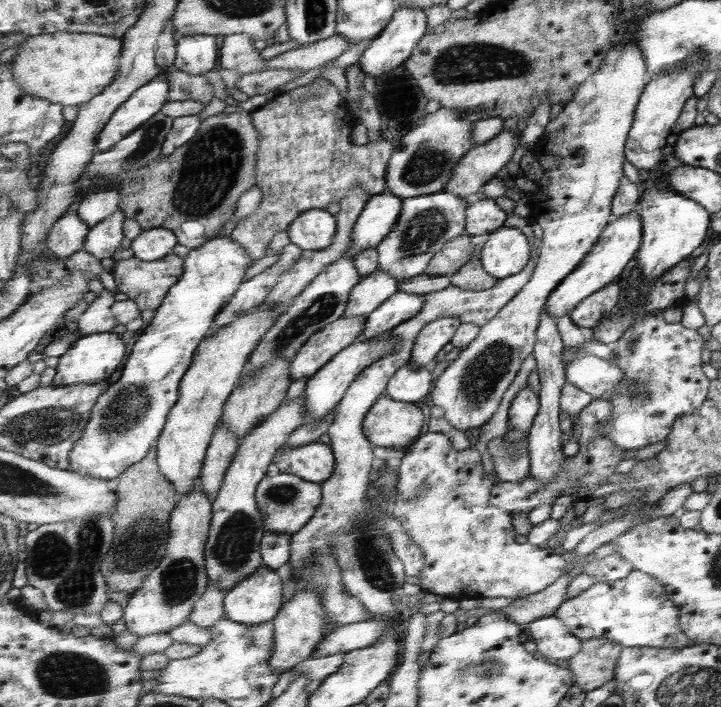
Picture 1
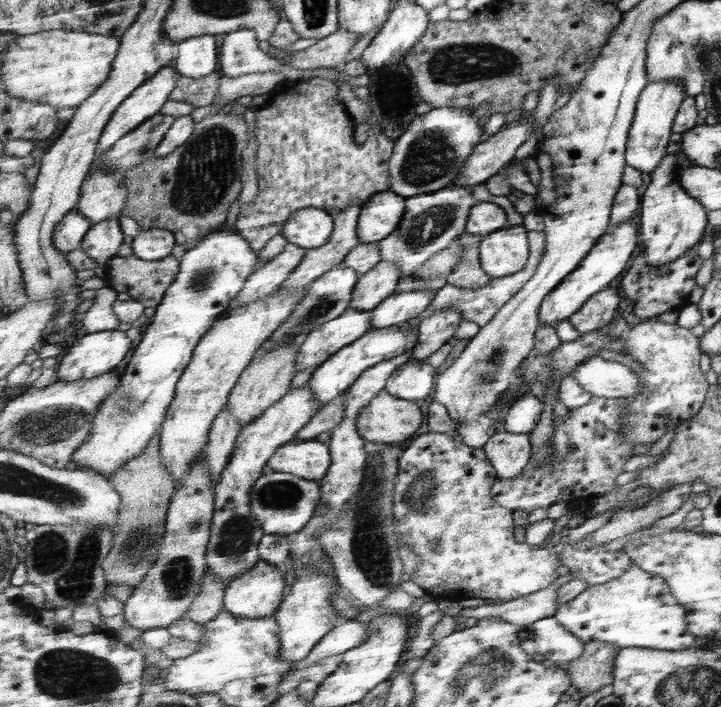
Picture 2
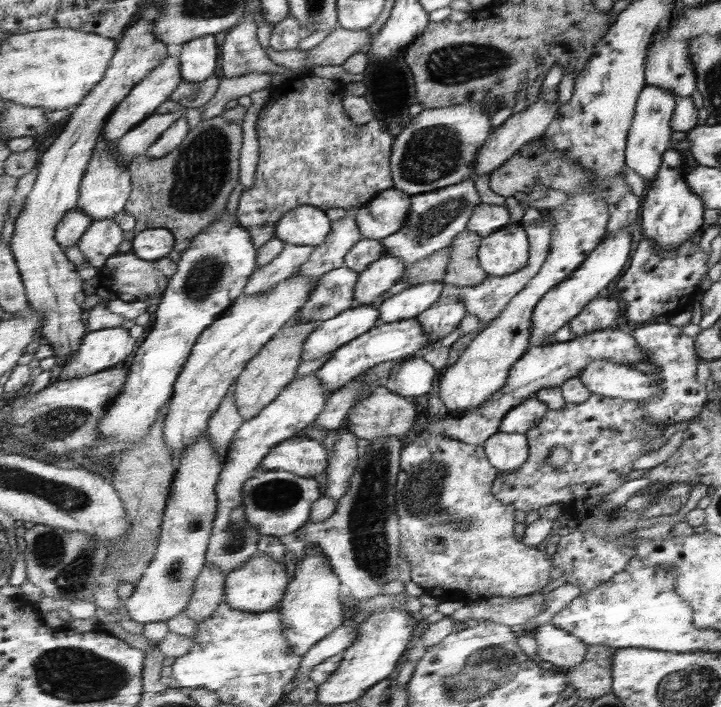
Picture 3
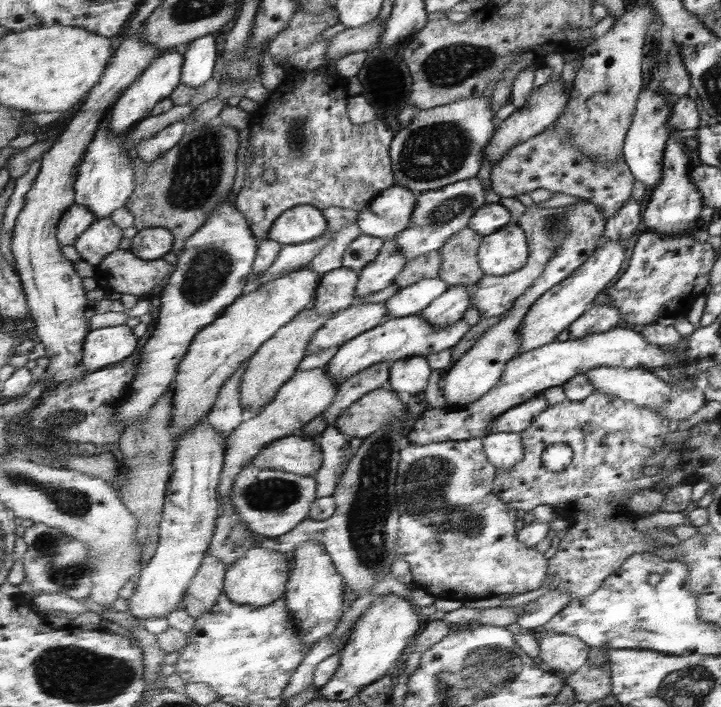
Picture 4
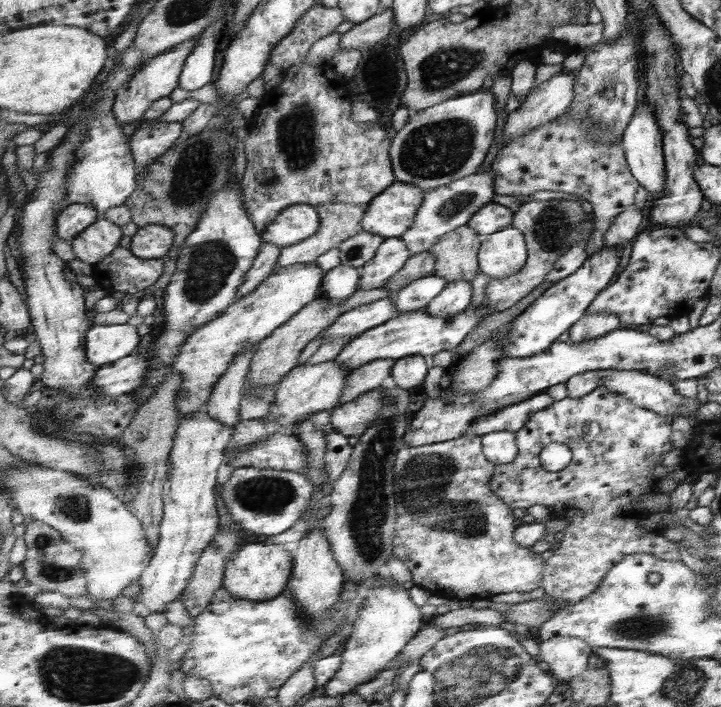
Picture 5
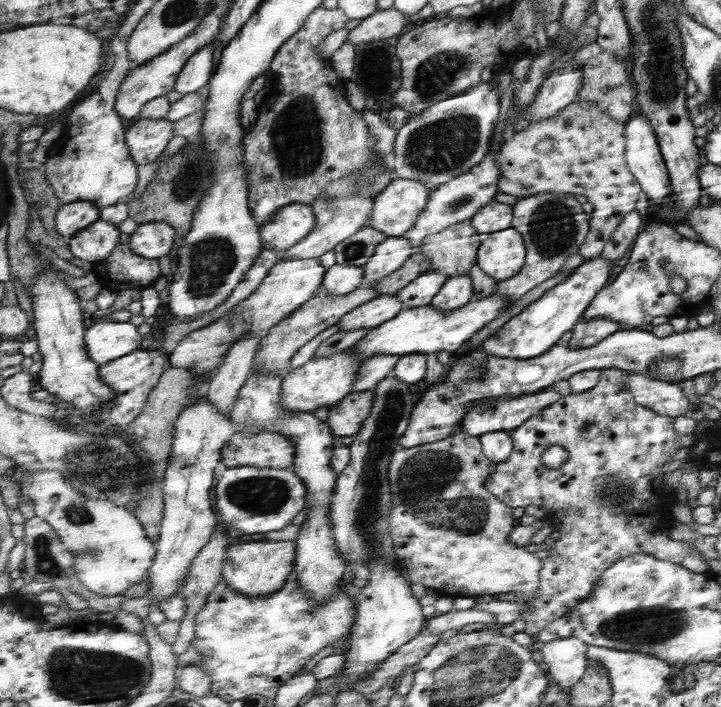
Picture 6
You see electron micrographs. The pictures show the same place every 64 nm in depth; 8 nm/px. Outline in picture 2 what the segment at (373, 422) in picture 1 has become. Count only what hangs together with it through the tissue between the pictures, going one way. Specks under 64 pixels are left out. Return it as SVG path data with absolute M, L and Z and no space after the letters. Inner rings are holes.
M385 389L361 410L358 431L371 447L375 442L403 445L419 432L423 420L425 414L415 402L397 398Z

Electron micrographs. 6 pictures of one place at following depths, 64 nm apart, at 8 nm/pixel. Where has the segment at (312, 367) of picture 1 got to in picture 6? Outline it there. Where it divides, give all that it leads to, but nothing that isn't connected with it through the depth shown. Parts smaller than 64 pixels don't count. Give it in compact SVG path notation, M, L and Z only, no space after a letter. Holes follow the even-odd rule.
M381 295L371 302L355 308L338 322L343 332L377 328L389 320L393 320L405 307L398 295Z

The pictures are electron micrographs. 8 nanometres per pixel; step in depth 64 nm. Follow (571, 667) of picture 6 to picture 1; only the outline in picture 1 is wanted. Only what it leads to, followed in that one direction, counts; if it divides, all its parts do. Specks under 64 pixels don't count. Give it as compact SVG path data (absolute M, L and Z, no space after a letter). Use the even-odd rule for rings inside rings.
M556 616L539 618L527 626L531 640L546 658L568 662L583 649L583 639L569 630L566 622Z

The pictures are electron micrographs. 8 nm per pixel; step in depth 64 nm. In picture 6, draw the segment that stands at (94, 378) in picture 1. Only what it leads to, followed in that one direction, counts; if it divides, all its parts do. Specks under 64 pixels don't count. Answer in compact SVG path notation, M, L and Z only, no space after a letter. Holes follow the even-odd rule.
M110 317L91 321L86 332L86 347L99 365L135 352L143 342L139 328L131 322L115 322Z

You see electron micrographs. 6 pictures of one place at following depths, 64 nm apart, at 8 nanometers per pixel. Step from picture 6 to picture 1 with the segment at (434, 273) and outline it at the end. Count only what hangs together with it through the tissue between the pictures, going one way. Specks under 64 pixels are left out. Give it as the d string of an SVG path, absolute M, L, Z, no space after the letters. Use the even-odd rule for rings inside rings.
M397 291L373 314L369 314L360 340L371 340L371 338L389 333L399 324L417 316L423 309L423 305L425 305L425 295Z

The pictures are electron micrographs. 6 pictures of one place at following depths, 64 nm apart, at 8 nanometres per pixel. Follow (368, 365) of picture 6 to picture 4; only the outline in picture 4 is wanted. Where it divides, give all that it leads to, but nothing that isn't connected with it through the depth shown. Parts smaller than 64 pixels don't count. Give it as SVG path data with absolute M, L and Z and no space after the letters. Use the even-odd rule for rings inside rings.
M391 361L373 364L367 370L347 378L339 387L339 394L335 397L334 404L324 413L326 424L335 427L337 418L355 402L374 390L384 388L393 389L391 386Z

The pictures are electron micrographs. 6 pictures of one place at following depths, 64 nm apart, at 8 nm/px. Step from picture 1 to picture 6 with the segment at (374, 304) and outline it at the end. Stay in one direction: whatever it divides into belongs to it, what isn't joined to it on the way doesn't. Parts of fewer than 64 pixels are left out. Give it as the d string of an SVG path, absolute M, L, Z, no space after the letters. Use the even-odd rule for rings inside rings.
M387 237L382 244L379 244L375 255L363 267L365 285L377 284L389 274L401 269L416 252L409 238Z

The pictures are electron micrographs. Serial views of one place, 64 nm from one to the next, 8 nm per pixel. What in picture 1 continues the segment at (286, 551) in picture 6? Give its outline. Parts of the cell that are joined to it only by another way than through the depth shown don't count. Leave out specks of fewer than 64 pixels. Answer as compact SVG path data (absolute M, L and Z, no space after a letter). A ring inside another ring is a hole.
M263 566L249 578L245 578L244 582L235 586L234 590L227 592L224 599L226 617L249 626L272 622L283 606L283 582L276 570L267 566Z

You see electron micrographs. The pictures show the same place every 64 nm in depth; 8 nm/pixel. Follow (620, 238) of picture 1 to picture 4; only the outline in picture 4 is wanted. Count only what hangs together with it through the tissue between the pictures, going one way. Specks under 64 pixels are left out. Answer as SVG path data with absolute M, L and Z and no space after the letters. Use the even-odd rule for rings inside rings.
M623 239L605 240L587 262L574 272L573 276L548 290L535 302L530 313L523 320L523 326L519 328L522 334L519 354L539 349L557 340L557 334L569 329L575 321L579 320L579 317L582 317L591 308L599 294L605 293L610 288L609 284L621 274L623 264L627 260L625 242L628 241Z

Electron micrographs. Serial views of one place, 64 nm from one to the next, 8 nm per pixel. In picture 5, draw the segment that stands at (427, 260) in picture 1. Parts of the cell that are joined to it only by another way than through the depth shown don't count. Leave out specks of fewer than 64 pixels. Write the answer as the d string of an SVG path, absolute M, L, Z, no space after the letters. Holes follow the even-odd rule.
M490 168L491 173L487 171L480 171L477 174L471 174L465 178L459 178L459 180L451 182L451 184L445 186L439 186L433 190L426 191L426 200L423 203L421 209L417 215L415 215L415 222L411 225L411 228L403 234L401 237L403 242L407 242L406 246L411 252L411 257L417 254L422 254L423 252L431 251L435 244L445 236L445 234L457 230L459 226L467 226L469 221L481 210L485 205L493 202L496 192L495 192L495 174L493 174L492 168Z

